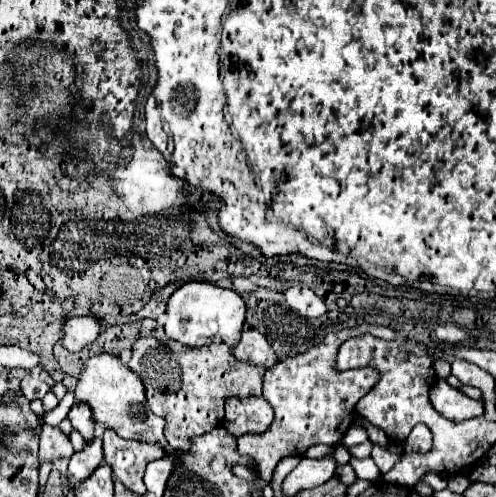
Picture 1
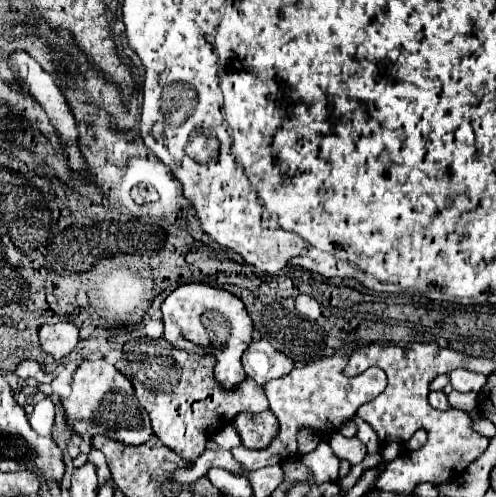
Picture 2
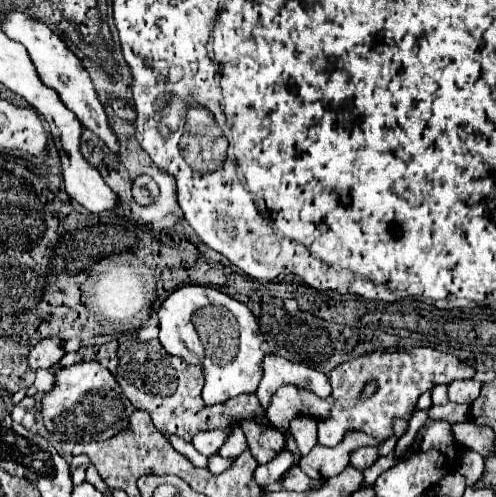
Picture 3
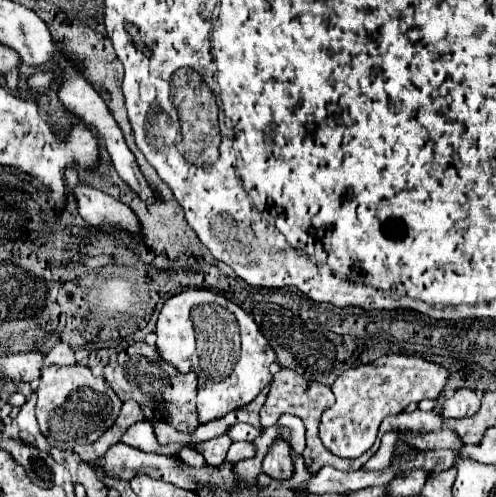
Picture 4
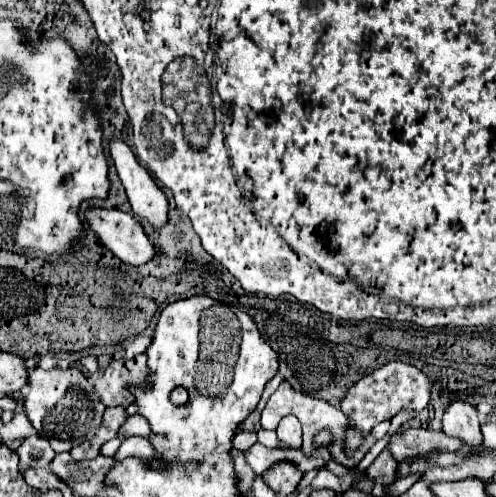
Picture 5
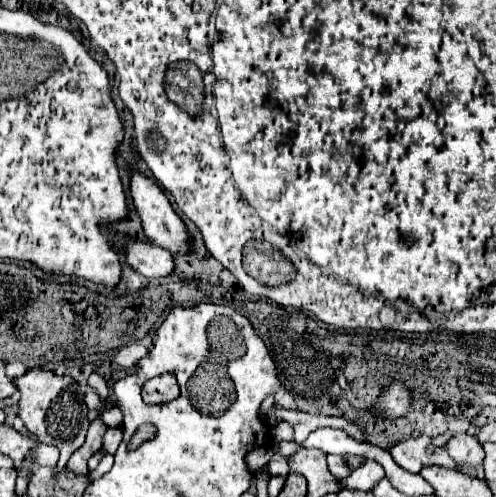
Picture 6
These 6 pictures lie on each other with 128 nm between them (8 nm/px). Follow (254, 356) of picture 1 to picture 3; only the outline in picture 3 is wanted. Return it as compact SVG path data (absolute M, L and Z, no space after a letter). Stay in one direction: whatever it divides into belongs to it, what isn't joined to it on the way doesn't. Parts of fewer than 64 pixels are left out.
M268 354L262 362L262 368L264 368L264 378L258 386L256 396L264 410L268 410L268 404L270 404L274 392L286 384L296 384L300 388L308 388L310 392L314 392L320 398L330 396L332 388L328 384L328 376L310 366L294 364L282 356Z

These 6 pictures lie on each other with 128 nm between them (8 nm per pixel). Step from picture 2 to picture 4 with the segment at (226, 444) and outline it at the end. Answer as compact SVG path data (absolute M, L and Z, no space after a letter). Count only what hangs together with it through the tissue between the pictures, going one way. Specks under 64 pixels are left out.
M234 442L234 444L230 446L230 450L228 450L226 460L228 460L228 462L240 462L240 460L250 458L250 456L254 456L254 454L256 454L254 442Z

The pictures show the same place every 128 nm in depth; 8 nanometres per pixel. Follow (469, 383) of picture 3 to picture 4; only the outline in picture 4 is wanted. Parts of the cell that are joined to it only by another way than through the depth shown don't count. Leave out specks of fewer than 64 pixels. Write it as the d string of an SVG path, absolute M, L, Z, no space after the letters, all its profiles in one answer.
M460 388L456 390L452 396L448 396L444 400L442 406L442 418L464 418L464 416L474 416L480 410L480 398L474 390L468 388Z

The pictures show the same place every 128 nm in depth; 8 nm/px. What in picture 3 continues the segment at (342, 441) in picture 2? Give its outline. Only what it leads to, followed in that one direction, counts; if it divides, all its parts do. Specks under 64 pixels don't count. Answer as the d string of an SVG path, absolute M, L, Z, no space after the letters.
M358 448L352 454L352 466L356 470L364 470L364 468L370 468L378 458L380 458L378 448Z

